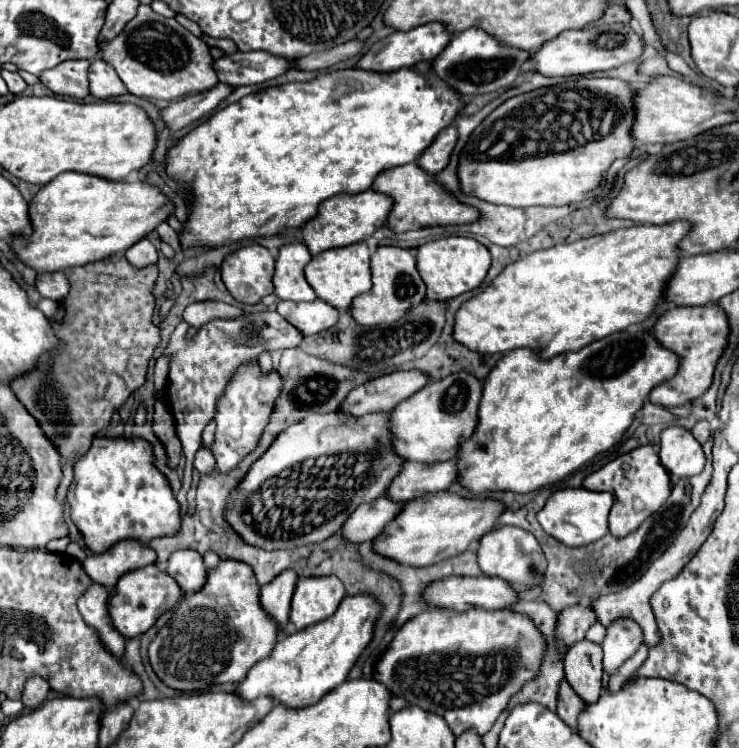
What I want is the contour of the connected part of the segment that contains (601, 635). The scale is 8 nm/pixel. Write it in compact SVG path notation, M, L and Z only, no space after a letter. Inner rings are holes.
M595 623L595 625L591 625L589 631L587 631L587 639L593 641L593 643L597 643L597 645L601 645L603 639L605 639L605 631L607 631L607 629L605 629L601 623Z

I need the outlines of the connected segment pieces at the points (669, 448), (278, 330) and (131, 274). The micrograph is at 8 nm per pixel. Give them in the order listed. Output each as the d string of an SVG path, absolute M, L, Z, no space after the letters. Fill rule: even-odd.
M667 427L661 431L659 457L663 467L679 479L699 475L705 467L701 443L683 427Z
M263 311L263 313L247 313L239 319L215 319L203 325L193 341L185 339L189 325L181 321L177 329L171 335L171 341L165 349L165 355L171 355L169 365L169 381L167 381L167 407L171 415L175 417L177 425L177 437L181 439L183 453L187 459L185 465L185 477L182 479L182 488L176 495L181 505L183 516L188 508L187 492L191 488L193 475L193 457L201 443L201 431L203 427L213 419L215 415L215 401L219 393L223 393L223 387L237 365L257 359L261 351L275 351L275 349L287 349L297 347L303 341L303 333L295 329L291 323L287 323L277 311Z
M115 253L101 261L65 269L63 273L71 283L71 291L67 299L59 303L59 311L49 321L55 329L55 335L67 347L59 357L55 357L55 361L43 361L41 369L35 369L31 377L19 377L19 381L11 381L11 389L25 409L39 421L47 437L55 441L63 461L69 461L79 459L89 449L95 433L109 425L113 411L119 409L129 399L129 395L145 383L149 359L161 345L161 329L153 325L153 289L157 281L157 265L133 269L133 265L125 259L125 253Z

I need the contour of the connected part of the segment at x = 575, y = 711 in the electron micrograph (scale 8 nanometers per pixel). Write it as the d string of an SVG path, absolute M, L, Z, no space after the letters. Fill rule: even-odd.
M567 681L561 683L561 689L559 689L559 709L557 709L557 715L571 727L577 731L577 721L579 721L579 715L583 713L585 709L585 703L579 699L579 695L575 695L575 691L567 685Z

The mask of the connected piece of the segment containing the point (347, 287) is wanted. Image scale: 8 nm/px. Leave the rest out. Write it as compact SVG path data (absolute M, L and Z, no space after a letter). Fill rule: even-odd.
M353 243L339 249L327 249L305 265L307 283L313 287L319 299L327 301L337 309L349 309L353 297L371 289L371 273L369 273L369 247L367 243Z

